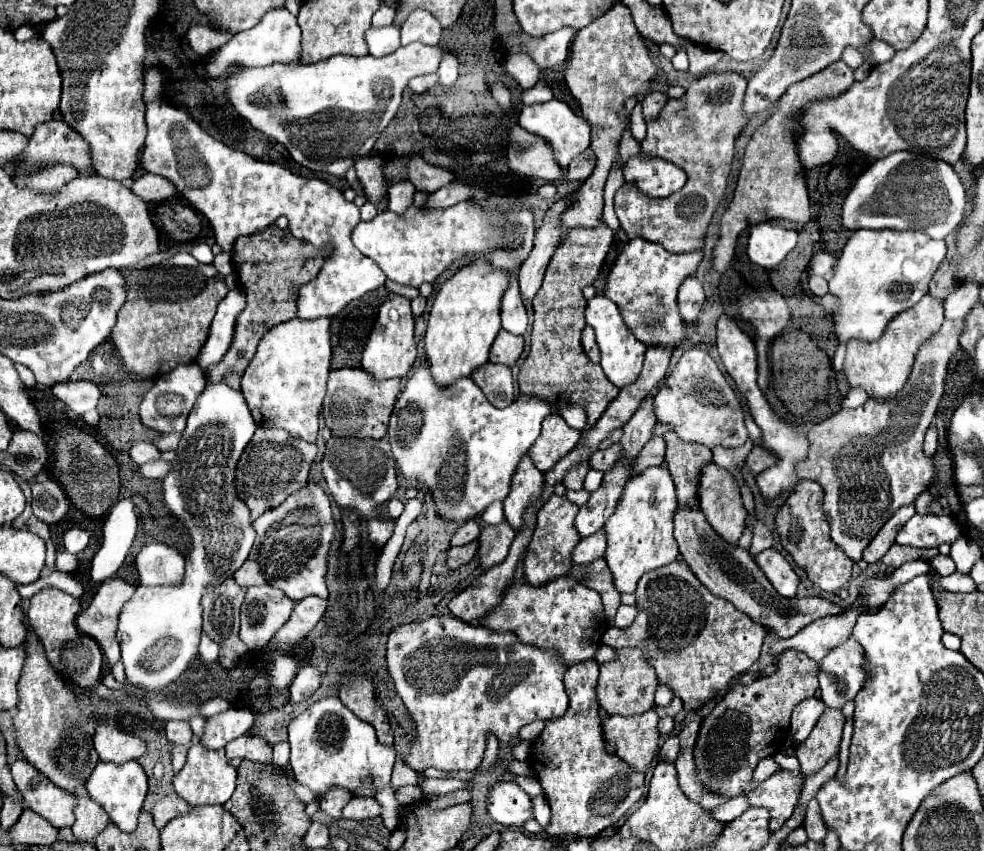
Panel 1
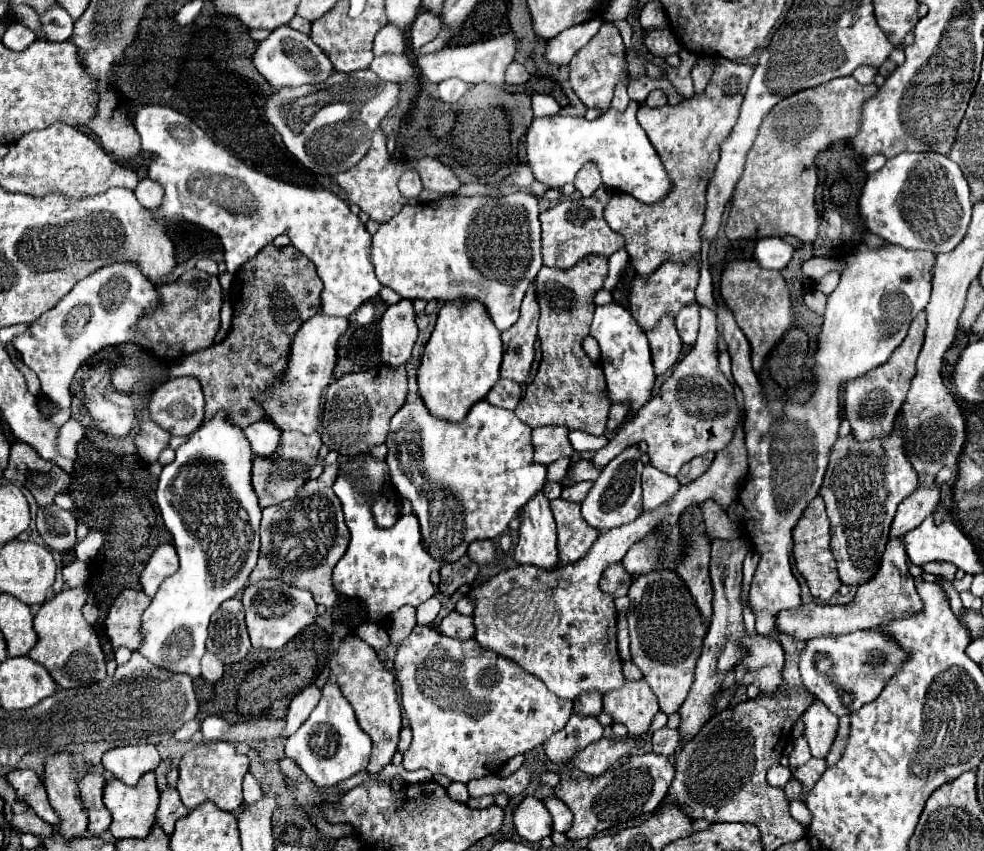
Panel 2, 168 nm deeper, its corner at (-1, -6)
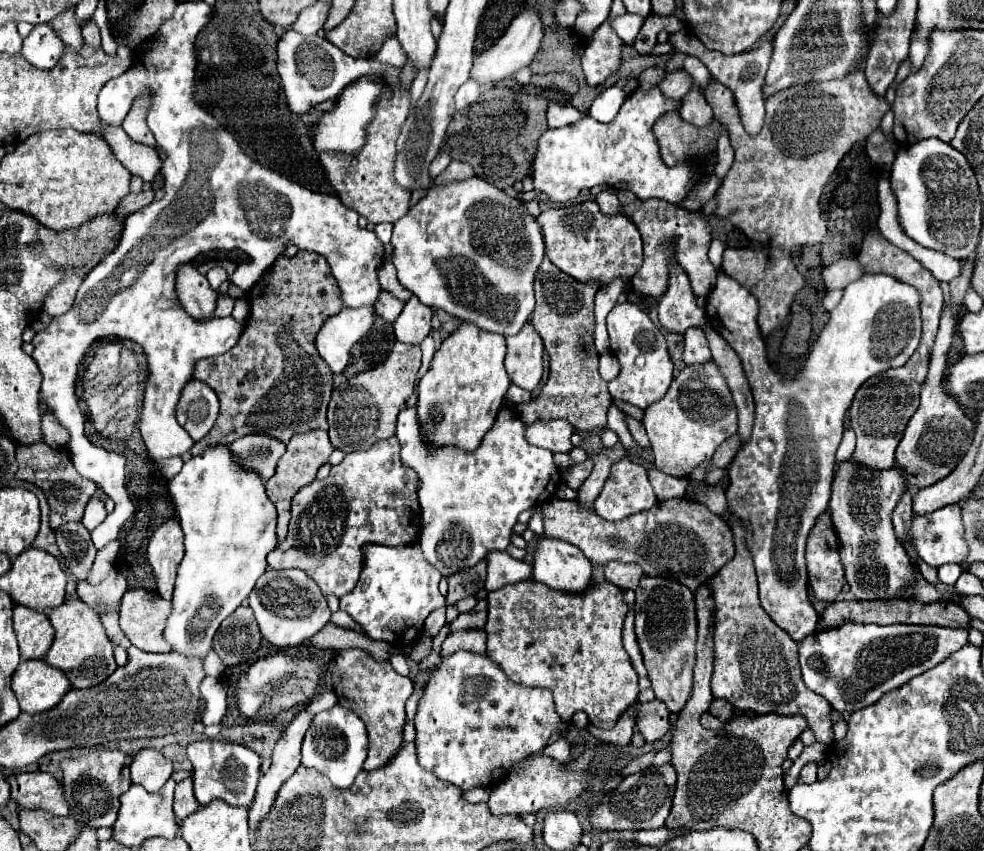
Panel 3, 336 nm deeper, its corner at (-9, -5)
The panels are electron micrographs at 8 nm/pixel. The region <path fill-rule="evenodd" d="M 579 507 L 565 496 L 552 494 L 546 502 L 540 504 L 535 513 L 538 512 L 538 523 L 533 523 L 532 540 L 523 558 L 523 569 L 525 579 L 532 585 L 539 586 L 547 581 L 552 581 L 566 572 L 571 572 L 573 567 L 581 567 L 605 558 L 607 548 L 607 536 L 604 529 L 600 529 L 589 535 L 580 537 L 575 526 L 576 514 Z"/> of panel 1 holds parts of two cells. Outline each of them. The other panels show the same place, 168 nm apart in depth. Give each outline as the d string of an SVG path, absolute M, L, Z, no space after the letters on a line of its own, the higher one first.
M552 494L547 498L546 502L540 504L535 513L538 512L538 523L533 523L532 540L526 550L526 557L523 558L523 569L525 579L532 585L539 586L547 581L552 581L555 577L559 577L566 572L571 572L573 568L571 561L572 550L578 542L580 542L580 534L578 534L575 526L576 514L579 507L576 503L572 503L565 496Z
M600 529L589 535L583 537L574 547L571 554L571 561L573 567L581 567L589 565L590 563L605 558L607 548L607 536L604 529Z

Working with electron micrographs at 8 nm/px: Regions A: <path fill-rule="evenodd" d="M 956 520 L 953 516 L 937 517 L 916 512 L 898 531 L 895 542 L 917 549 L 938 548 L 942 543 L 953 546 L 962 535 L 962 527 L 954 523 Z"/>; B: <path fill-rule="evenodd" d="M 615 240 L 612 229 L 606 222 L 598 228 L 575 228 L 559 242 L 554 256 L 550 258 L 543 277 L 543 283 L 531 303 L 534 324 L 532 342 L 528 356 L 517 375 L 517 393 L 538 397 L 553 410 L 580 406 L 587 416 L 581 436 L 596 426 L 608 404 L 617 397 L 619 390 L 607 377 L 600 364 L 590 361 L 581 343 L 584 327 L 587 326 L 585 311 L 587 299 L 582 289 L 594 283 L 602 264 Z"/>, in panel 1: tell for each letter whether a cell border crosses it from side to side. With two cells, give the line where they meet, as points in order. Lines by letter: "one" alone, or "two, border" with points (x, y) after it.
A: one
B: one

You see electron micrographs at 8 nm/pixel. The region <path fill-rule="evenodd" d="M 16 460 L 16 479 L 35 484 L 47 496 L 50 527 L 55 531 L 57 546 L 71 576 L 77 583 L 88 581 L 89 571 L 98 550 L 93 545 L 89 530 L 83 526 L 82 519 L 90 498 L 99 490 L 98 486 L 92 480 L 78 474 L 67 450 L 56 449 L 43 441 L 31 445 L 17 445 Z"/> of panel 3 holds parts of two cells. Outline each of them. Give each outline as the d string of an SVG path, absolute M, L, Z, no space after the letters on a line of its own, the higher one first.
M43 441L31 445L17 445L16 460L18 462L16 479L35 484L47 496L50 527L54 531L60 530L60 527L64 527L67 523L82 523L85 507L99 489L95 482L78 474L67 450L56 449Z
M71 522L55 531L57 546L75 582L88 581L97 549L83 523Z

